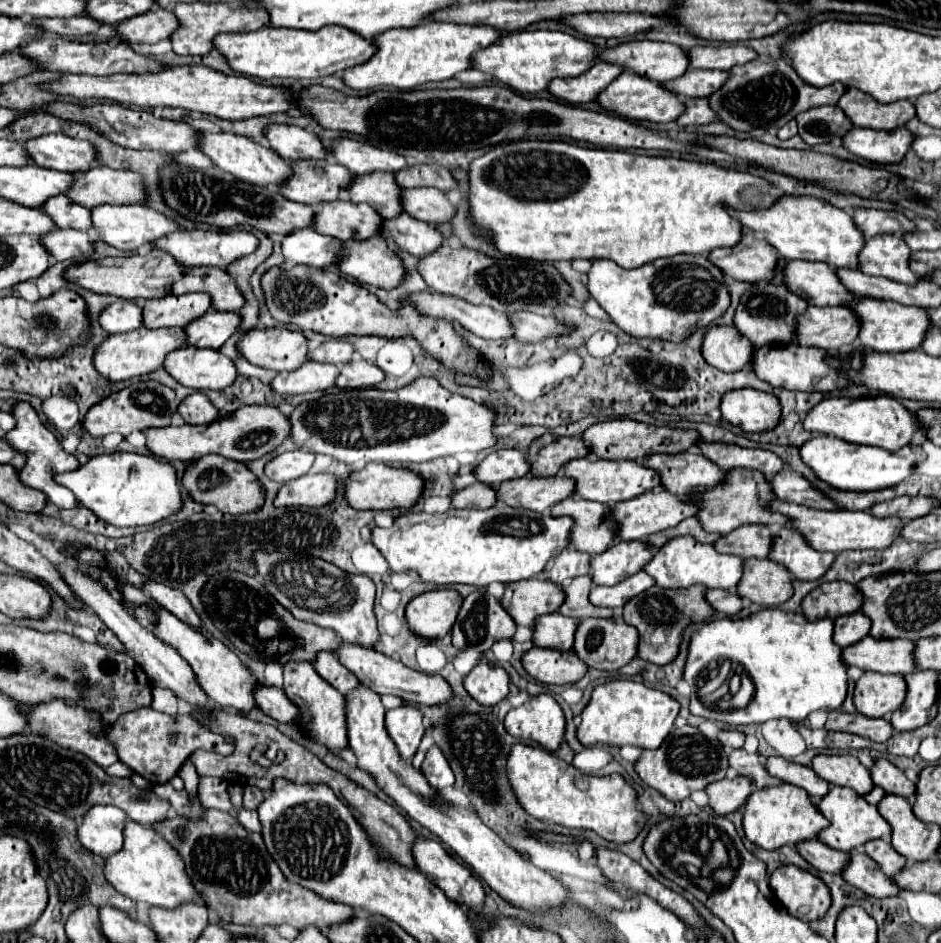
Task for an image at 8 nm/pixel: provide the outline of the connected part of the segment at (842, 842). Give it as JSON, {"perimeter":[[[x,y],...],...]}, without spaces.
{"perimeter":[[[832,785],[828,795],[818,803],[818,809],[822,811],[822,815],[826,819],[830,819],[830,827],[826,827],[818,835],[818,839],[838,851],[852,851],[872,839],[882,839],[884,835],[892,833],[888,821],[878,813],[878,809],[874,805],[870,805],[864,797],[860,797],[854,789]]]}

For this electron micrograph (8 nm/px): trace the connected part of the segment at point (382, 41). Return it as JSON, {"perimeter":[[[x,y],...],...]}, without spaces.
{"perimeter":[[[430,21],[430,23],[422,23],[422,27],[414,27],[410,31],[406,29],[390,29],[386,31],[386,35],[380,35],[378,39],[374,39],[378,43],[378,55],[374,55],[374,59],[366,61],[360,67],[350,67],[344,71],[342,79],[348,87],[352,89],[374,89],[374,87],[396,87],[402,91],[412,91],[428,81],[446,81],[452,79],[456,73],[460,71],[468,71],[472,69],[472,55],[480,49],[490,47],[492,43],[496,43],[502,37],[502,33],[496,27],[488,27],[488,25],[460,25],[460,23],[438,23],[438,21]]]}

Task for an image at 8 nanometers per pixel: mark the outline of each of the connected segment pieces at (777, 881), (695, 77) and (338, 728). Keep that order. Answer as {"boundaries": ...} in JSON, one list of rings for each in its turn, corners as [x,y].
{"boundaries":[[[[782,865],[770,875],[770,889],[784,909],[798,919],[822,919],[830,907],[830,891],[816,875],[796,867]]],[[[688,69],[686,75],[674,79],[674,83],[664,83],[672,91],[678,91],[682,97],[708,97],[718,91],[730,79],[728,71],[702,71],[702,69]]],[[[286,663],[284,665],[284,683],[286,687],[292,687],[294,693],[304,701],[304,705],[308,707],[310,713],[310,721],[300,721],[302,727],[308,731],[308,735],[326,745],[332,753],[340,753],[340,749],[348,747],[348,737],[346,737],[346,699],[340,691],[336,691],[334,687],[330,687],[330,683],[326,683],[318,671],[312,667],[312,663]]]]}

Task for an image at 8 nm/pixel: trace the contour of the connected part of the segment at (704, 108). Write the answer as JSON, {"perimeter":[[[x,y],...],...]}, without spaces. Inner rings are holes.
{"perimeter":[[[686,99],[686,115],[682,115],[676,123],[680,127],[688,127],[688,125],[708,125],[714,121],[716,115],[710,109],[708,99]]]}

